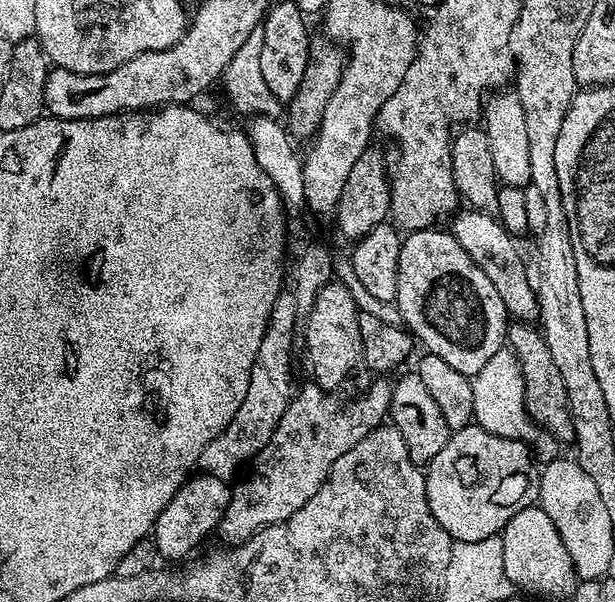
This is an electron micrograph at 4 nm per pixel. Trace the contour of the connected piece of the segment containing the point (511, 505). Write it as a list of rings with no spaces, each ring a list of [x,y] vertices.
[[[475,422],[468,424],[464,428],[455,429],[449,435],[446,446],[442,448],[441,453],[428,465],[425,480],[427,482],[427,500],[431,504],[431,513],[434,514],[434,518],[438,519],[442,528],[452,536],[453,541],[460,541],[462,543],[476,543],[479,540],[488,539],[491,536],[500,534],[504,527],[507,526],[507,523],[520,510],[526,510],[527,507],[535,505],[540,499],[540,472],[538,471],[537,461],[534,459],[528,445],[522,443],[520,440],[511,440],[510,438],[502,438],[501,436],[490,434]]]

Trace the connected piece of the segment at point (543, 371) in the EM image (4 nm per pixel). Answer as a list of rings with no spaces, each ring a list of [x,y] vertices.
[[[512,322],[508,326],[507,347],[516,353],[522,366],[522,378],[526,386],[526,402],[528,415],[543,431],[548,432],[561,445],[568,446],[575,441],[574,422],[568,405],[566,382],[562,382],[562,374],[558,374],[558,366],[550,355],[550,346],[546,346],[546,338],[539,327],[528,322]]]

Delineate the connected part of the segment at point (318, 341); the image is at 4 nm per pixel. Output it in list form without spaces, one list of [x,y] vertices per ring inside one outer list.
[[[337,282],[330,283],[316,296],[311,312],[307,313],[308,325],[302,328],[302,340],[308,343],[308,360],[312,363],[311,379],[321,388],[340,390],[336,388],[352,388],[360,380],[360,375],[366,372],[364,355],[362,354],[362,330],[360,329],[360,309],[357,308],[353,295],[346,286]]]

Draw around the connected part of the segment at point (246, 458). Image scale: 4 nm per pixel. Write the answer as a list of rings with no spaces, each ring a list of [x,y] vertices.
[[[282,294],[274,302],[272,313],[268,319],[268,329],[262,338],[262,346],[258,346],[258,358],[254,358],[254,366],[250,370],[250,382],[246,386],[246,398],[242,398],[242,406],[238,406],[238,414],[230,418],[230,422],[202,450],[199,467],[209,476],[217,476],[231,481],[240,467],[247,465],[270,442],[289,400],[294,395],[292,384],[292,347],[298,344],[296,328],[298,313],[296,298],[292,294]]]

